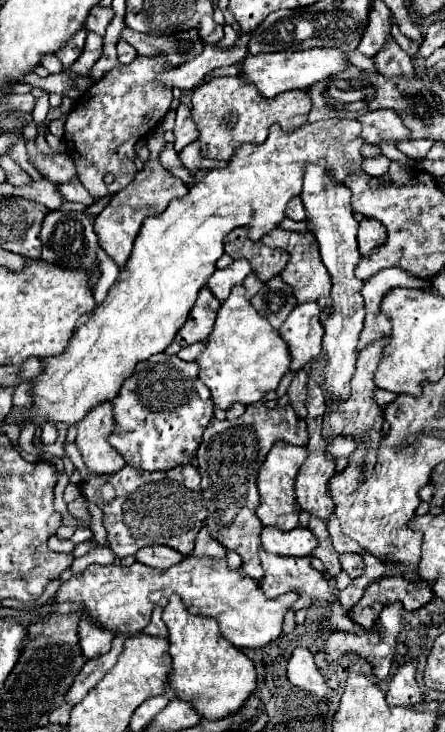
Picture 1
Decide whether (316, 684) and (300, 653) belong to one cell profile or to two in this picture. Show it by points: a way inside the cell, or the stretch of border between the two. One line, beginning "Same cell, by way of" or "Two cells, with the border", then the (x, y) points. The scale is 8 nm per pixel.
Same cell, by way of (304, 671)

